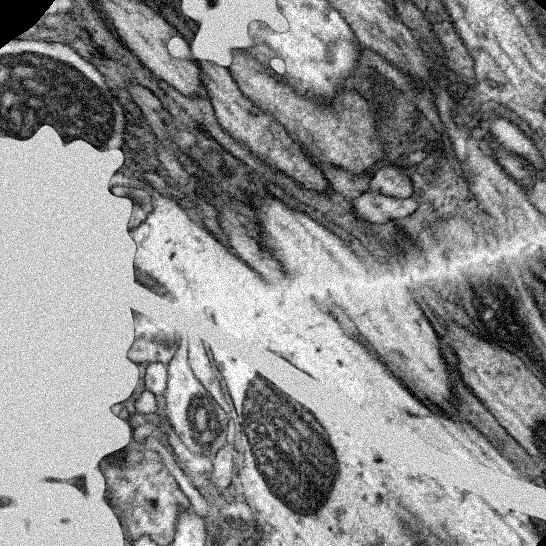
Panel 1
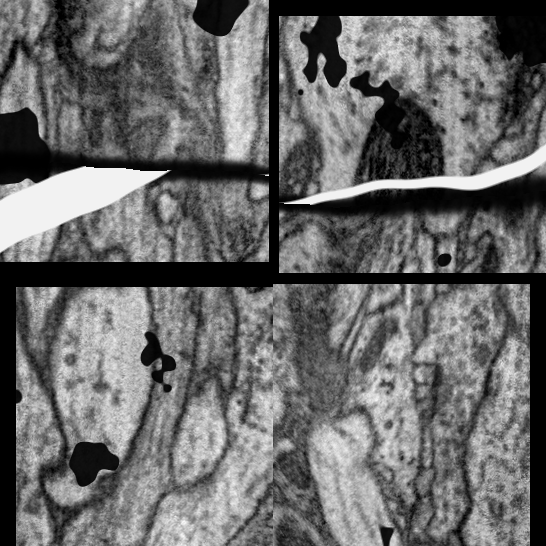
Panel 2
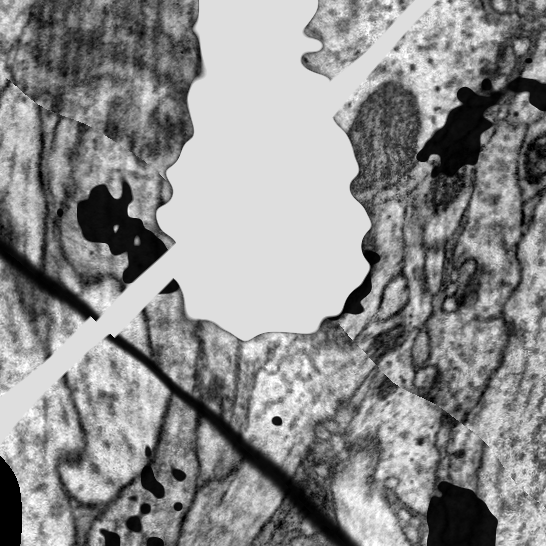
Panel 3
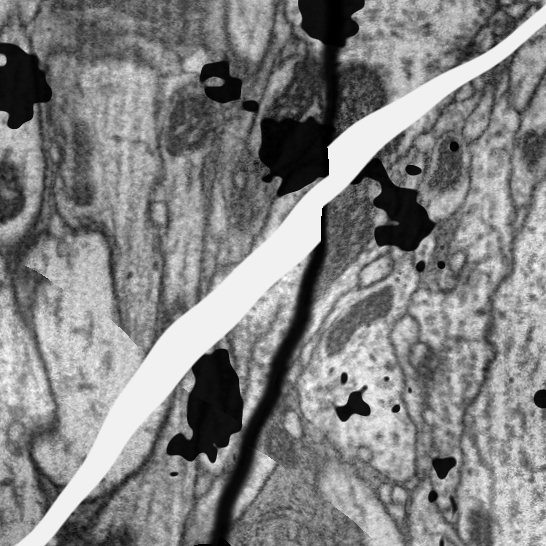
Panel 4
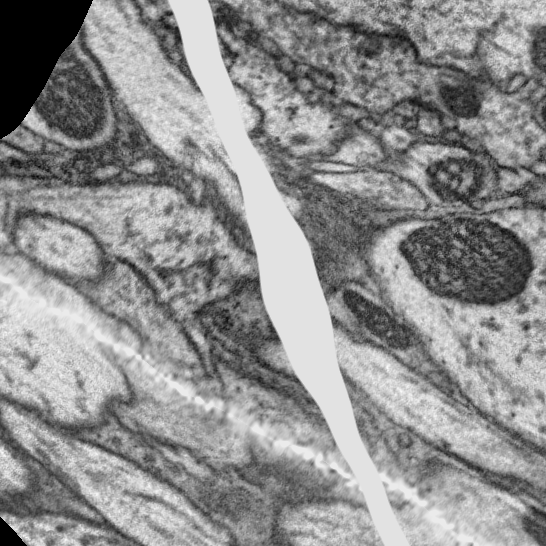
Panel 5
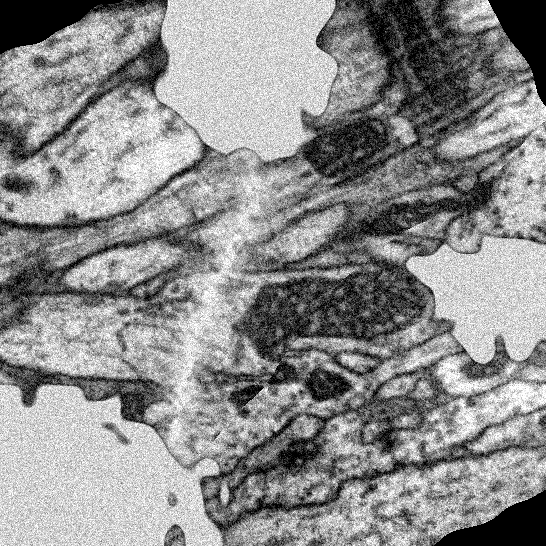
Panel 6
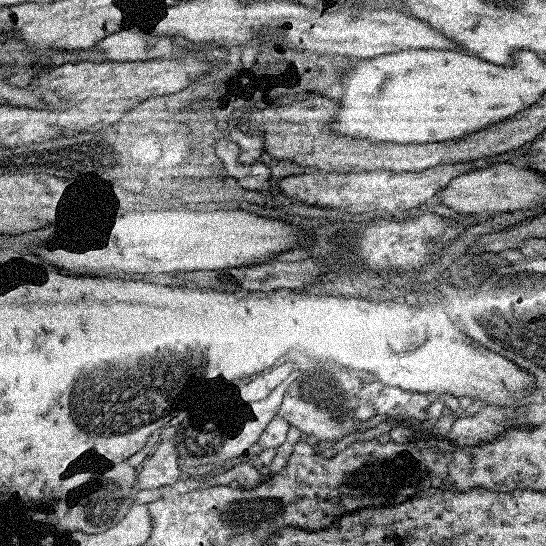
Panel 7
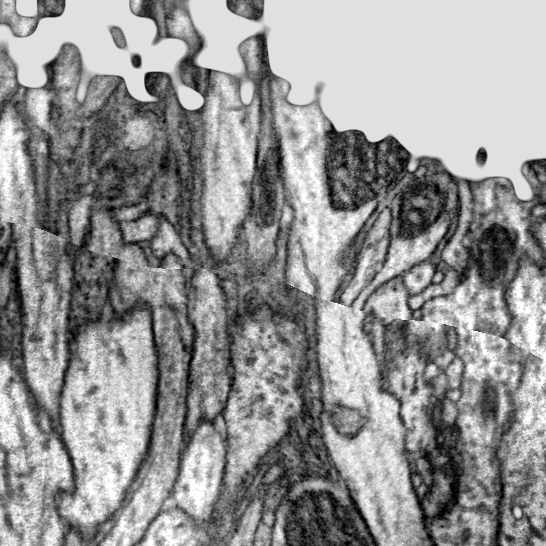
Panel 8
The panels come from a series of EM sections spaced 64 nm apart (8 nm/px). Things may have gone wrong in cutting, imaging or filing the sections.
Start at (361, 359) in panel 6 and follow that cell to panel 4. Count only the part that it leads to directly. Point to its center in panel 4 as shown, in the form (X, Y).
(378, 268)

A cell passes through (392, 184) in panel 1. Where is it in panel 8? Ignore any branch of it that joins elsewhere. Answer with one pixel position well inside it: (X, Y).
(141, 231)

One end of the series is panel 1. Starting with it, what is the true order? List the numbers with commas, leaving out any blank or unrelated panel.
1, 7, 8, 5, 2, 3, 4, 6

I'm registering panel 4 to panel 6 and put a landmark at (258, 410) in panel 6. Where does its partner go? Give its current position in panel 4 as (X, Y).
(362, 370)

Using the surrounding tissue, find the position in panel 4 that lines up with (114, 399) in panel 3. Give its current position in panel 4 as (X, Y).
(92, 390)

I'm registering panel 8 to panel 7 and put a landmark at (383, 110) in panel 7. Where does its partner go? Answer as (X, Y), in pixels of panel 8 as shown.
(126, 375)

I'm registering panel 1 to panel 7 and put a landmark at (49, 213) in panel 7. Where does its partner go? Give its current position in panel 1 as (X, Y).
(489, 385)

